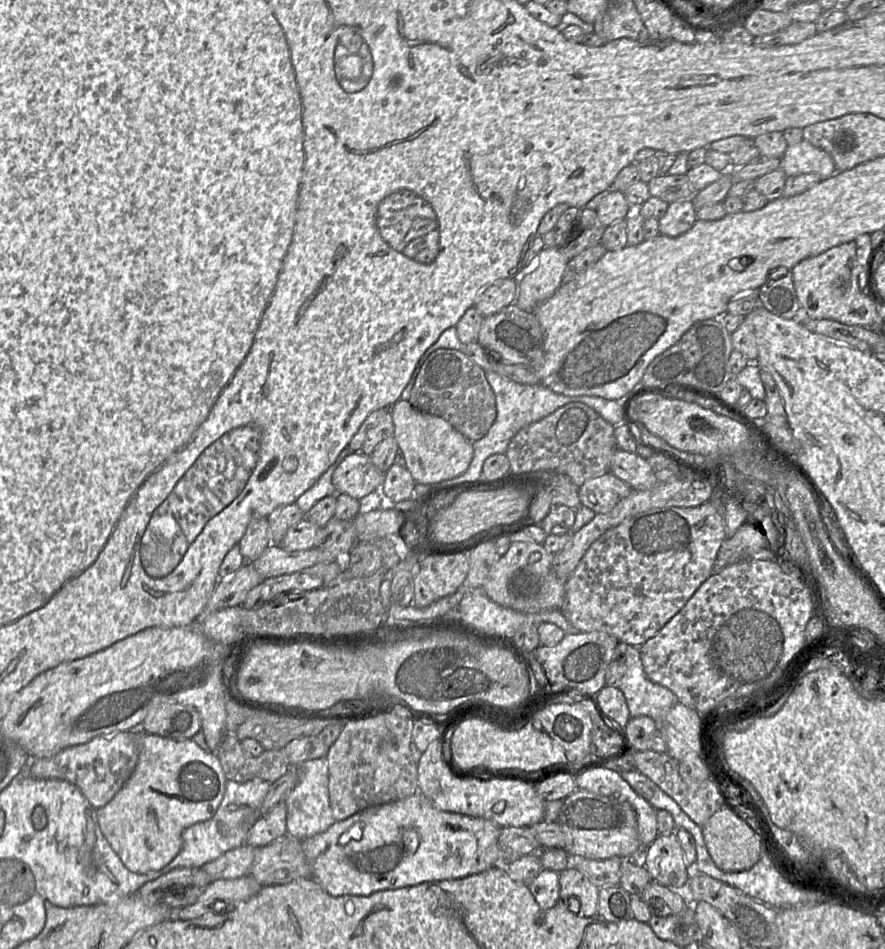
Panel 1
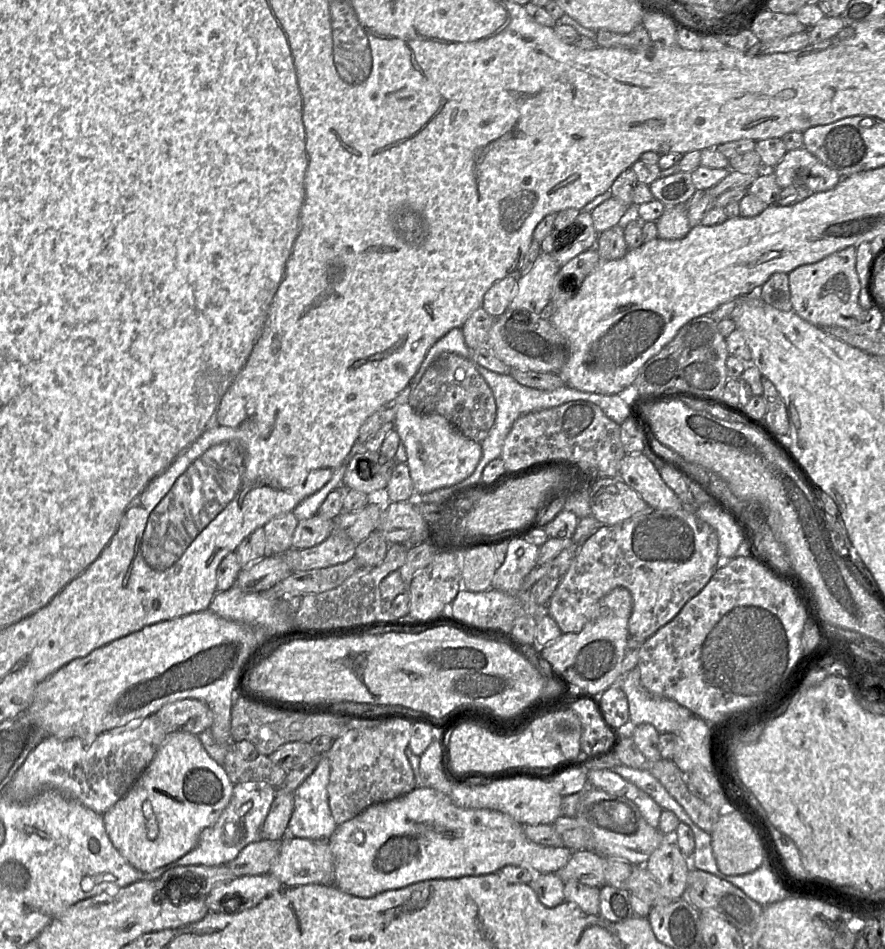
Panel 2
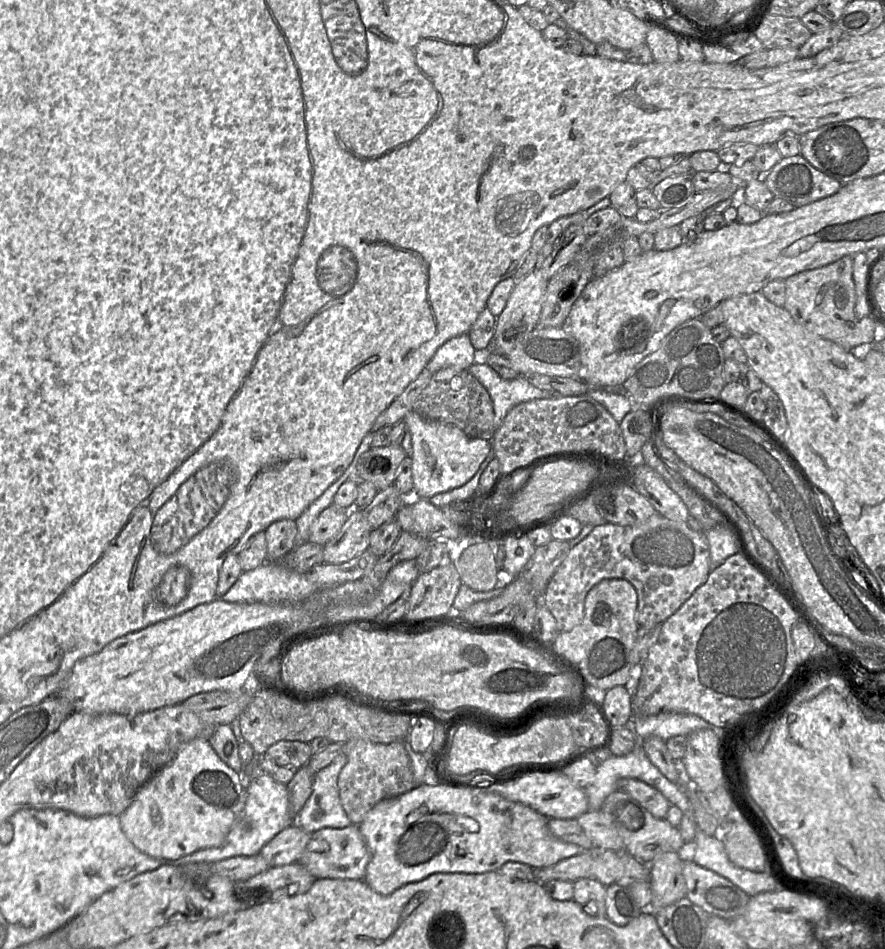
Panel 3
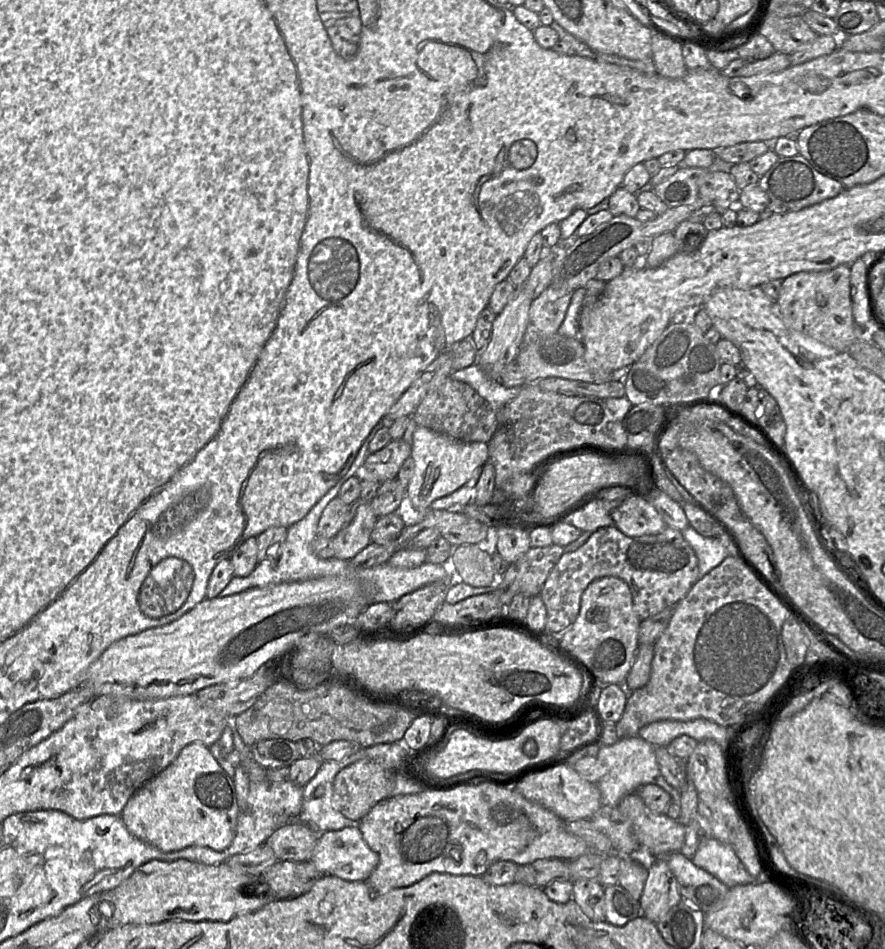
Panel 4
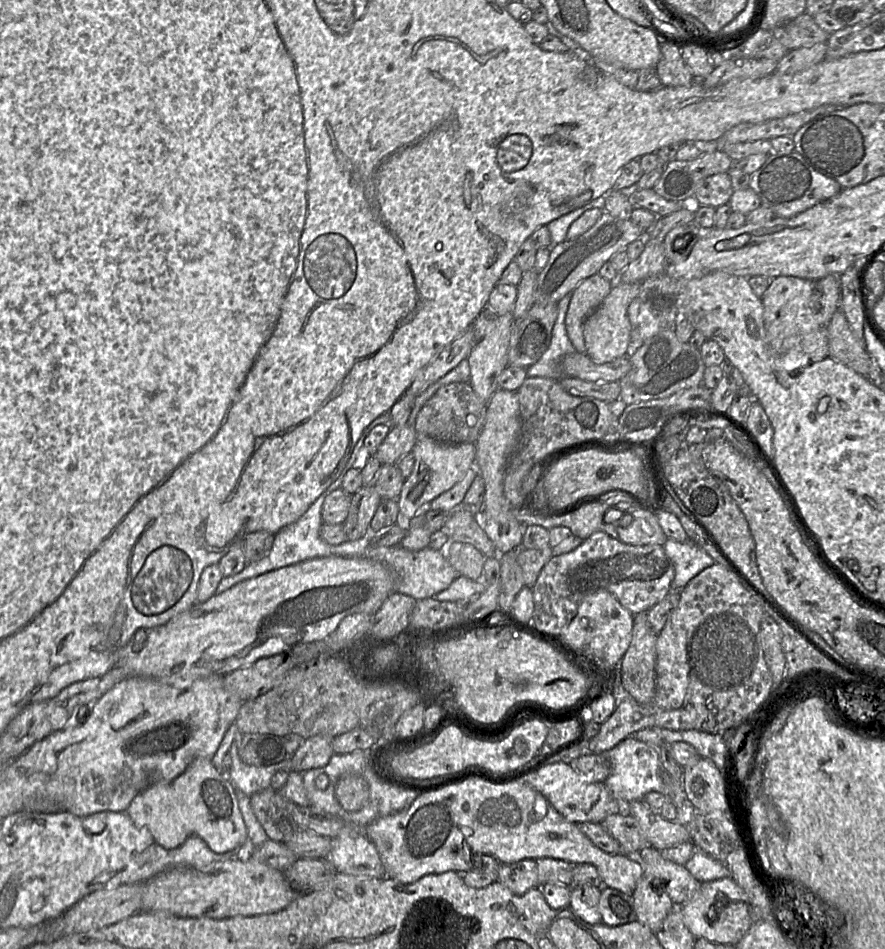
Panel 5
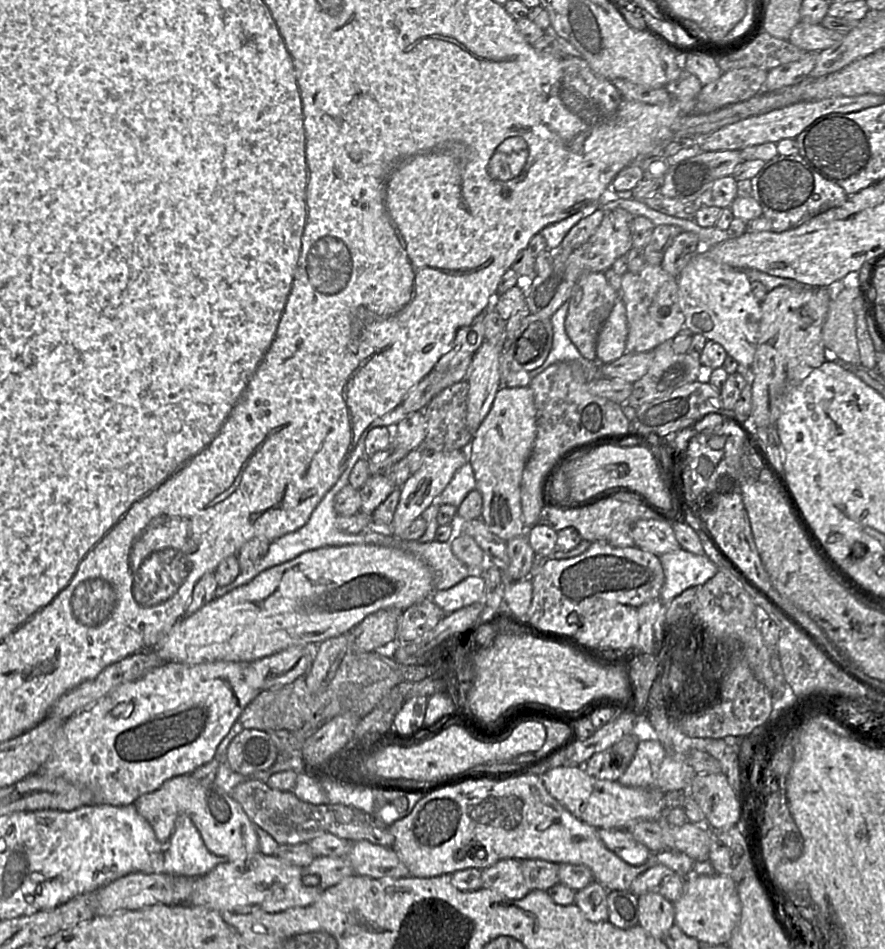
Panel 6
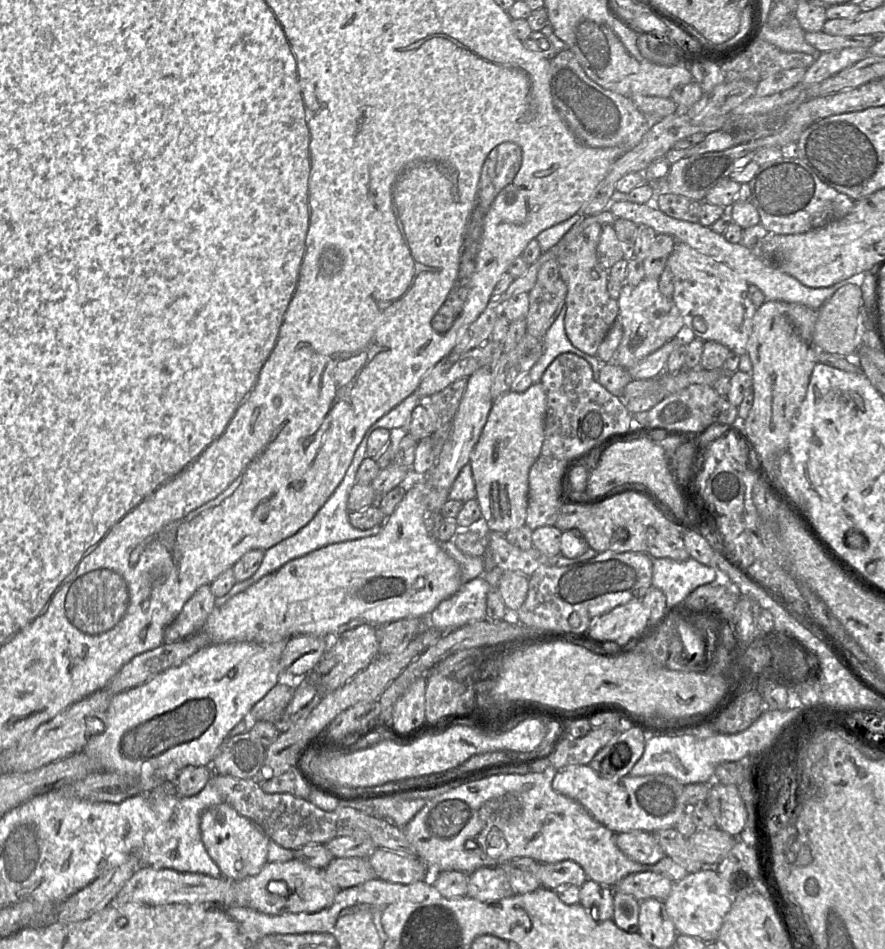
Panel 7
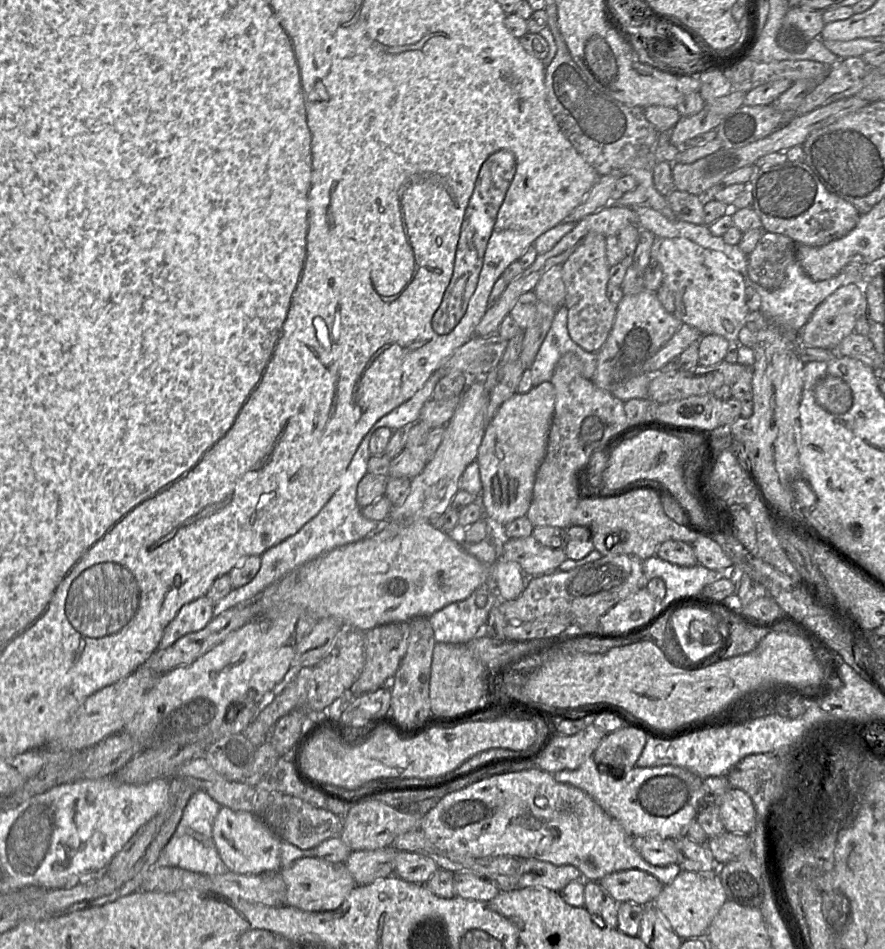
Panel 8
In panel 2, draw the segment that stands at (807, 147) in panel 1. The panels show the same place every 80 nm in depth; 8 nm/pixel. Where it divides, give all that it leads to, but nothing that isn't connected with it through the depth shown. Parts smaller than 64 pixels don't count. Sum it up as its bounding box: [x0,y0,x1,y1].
[773,147,842,193]

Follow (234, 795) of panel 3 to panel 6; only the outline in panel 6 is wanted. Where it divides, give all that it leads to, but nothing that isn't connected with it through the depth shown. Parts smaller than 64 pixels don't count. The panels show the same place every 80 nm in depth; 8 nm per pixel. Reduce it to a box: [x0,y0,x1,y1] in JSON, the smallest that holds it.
[133,774,259,864]

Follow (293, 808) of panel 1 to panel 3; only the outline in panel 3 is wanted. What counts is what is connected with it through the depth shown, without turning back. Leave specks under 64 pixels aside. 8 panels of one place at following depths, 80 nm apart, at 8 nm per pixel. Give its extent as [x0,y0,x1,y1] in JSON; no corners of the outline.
[293,754,352,834]

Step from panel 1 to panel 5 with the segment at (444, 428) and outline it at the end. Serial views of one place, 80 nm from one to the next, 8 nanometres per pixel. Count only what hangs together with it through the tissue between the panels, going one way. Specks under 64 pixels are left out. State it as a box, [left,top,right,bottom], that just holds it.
[398,435,475,520]

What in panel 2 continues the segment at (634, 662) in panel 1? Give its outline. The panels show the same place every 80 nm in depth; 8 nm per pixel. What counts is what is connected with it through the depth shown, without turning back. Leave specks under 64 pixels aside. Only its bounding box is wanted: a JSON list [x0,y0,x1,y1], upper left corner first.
[614,667,693,733]

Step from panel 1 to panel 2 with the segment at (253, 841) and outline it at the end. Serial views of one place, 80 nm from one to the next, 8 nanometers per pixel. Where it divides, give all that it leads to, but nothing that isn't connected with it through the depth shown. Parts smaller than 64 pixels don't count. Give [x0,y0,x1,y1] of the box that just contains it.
[261,788,294,840]

